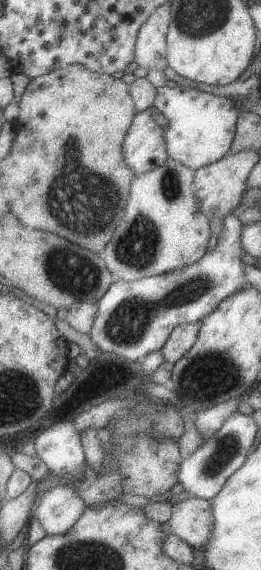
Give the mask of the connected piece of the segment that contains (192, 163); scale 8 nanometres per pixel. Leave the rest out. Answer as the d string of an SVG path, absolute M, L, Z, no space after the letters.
M165 84L156 88L152 106L166 119L162 139L168 158L195 170L230 153L239 112L239 108L230 98L203 92L194 87L176 85L170 88Z

